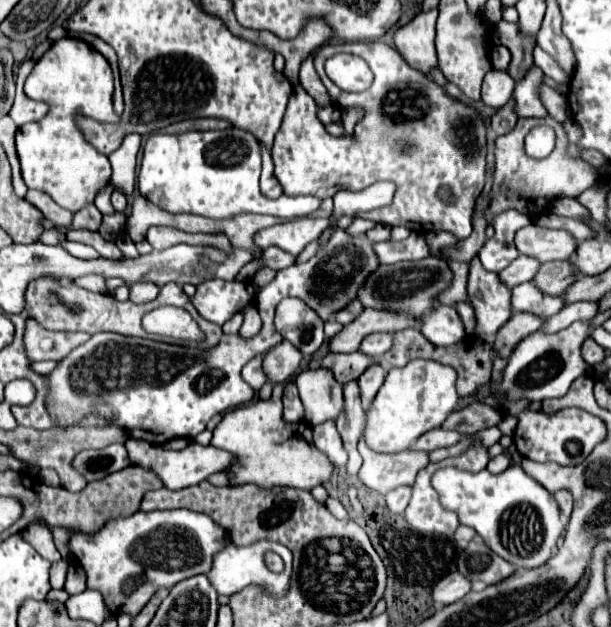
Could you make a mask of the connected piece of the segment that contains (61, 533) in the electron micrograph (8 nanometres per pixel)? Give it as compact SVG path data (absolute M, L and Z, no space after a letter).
M50 528L50 532L52 532L52 538L54 538L54 544L56 544L58 552L60 552L64 558L70 556L70 560L72 560L72 550L70 550L70 546L68 546L68 536L76 534L76 530L72 532L72 528Z

